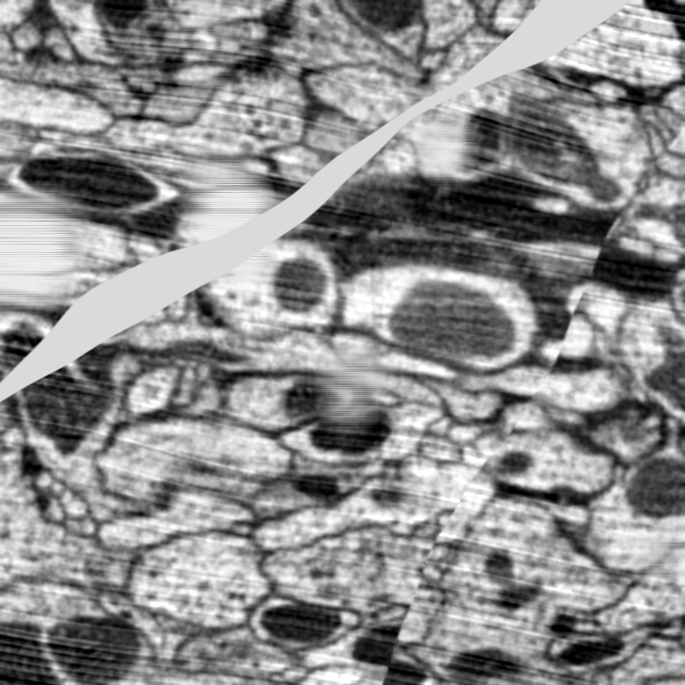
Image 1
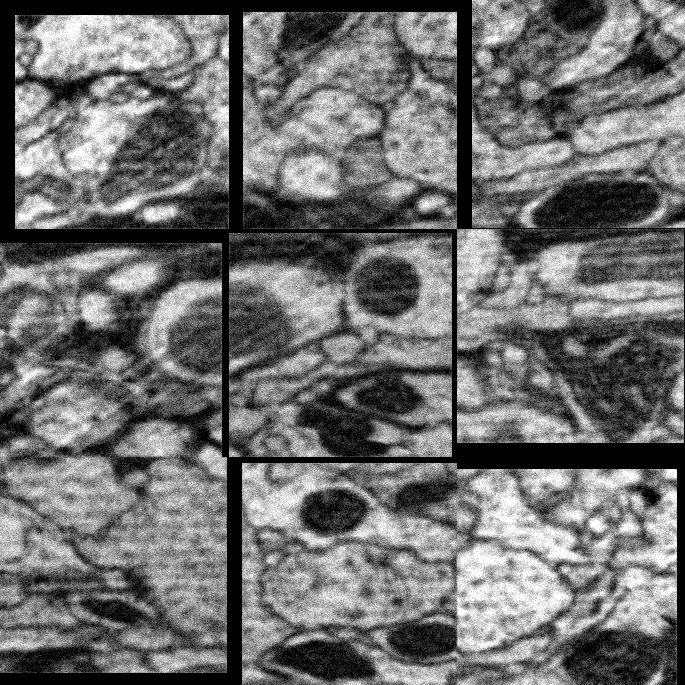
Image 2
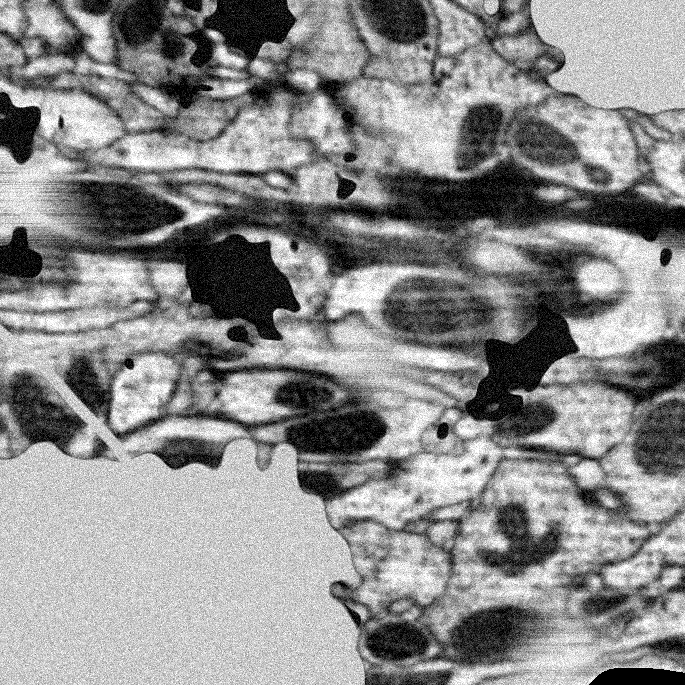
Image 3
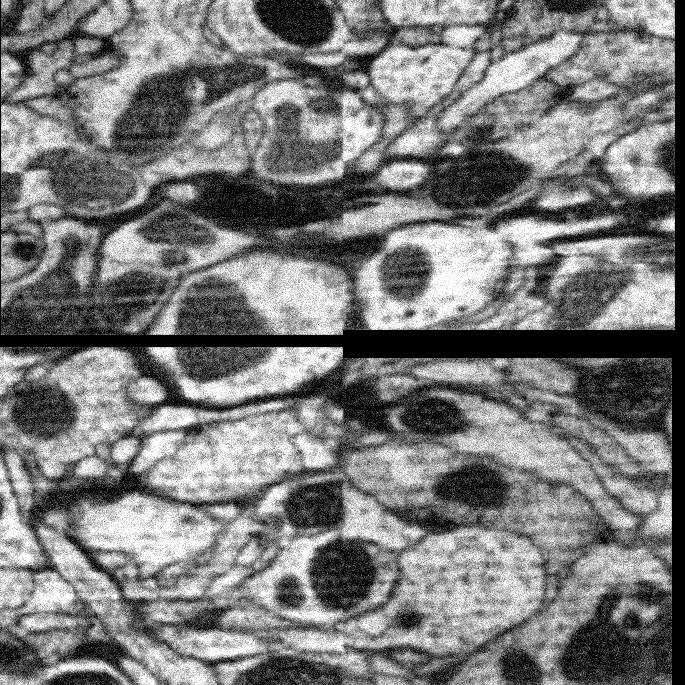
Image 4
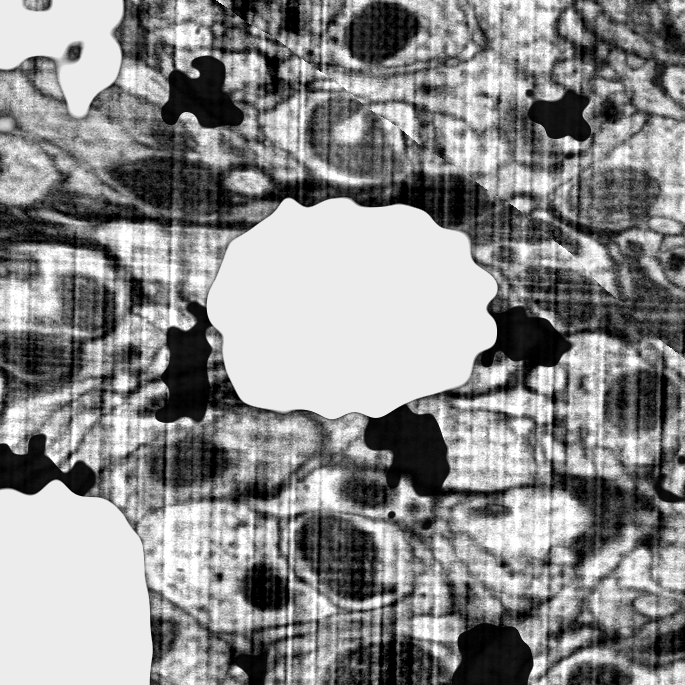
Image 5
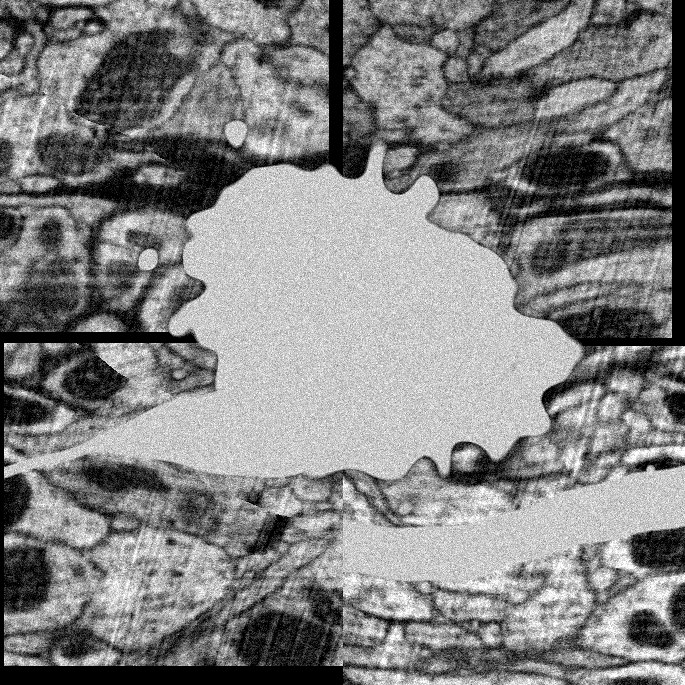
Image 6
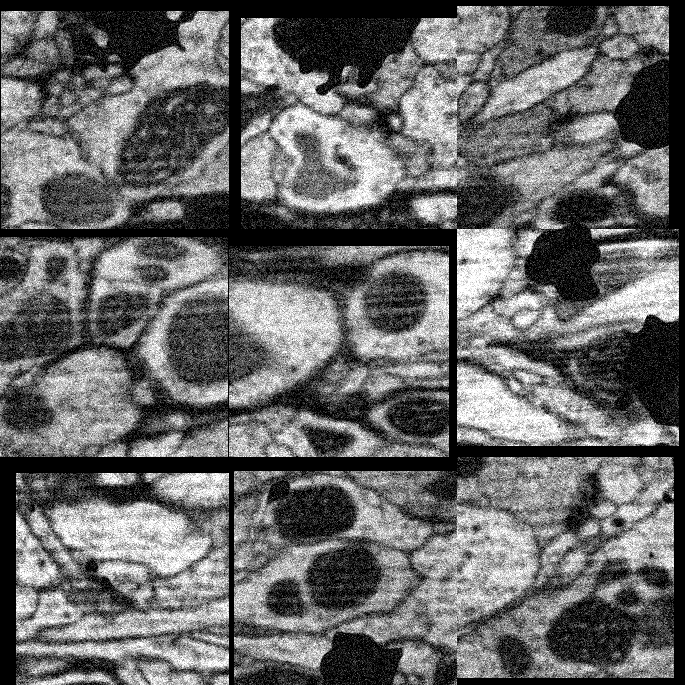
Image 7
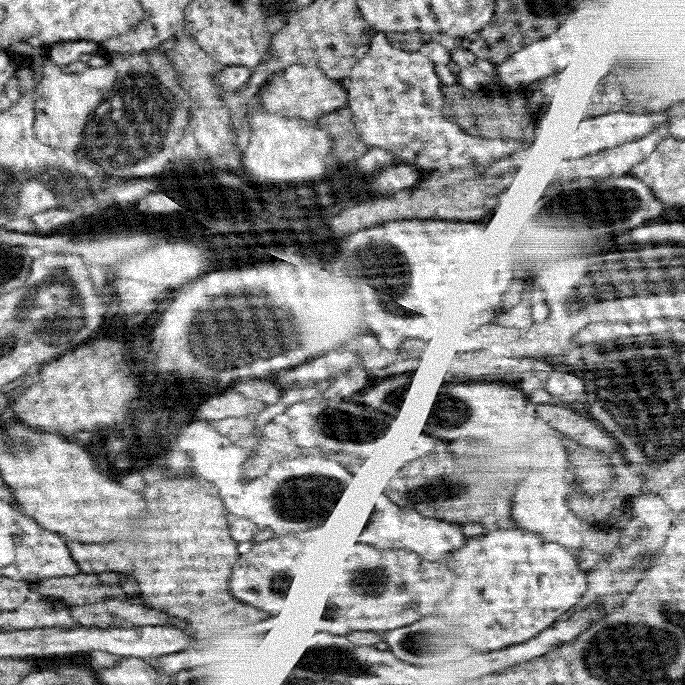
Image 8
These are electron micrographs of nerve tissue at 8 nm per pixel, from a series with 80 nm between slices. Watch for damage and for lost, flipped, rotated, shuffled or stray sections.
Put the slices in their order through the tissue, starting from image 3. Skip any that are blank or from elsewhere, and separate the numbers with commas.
3, 1, 2, 8, 6, 7, 4, 5

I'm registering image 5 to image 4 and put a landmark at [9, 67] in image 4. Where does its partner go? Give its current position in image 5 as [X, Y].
[673, 85]

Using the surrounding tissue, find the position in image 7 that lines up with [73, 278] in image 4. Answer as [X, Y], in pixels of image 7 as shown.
[60, 293]

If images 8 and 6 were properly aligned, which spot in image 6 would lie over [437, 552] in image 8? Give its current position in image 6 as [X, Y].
[90, 548]

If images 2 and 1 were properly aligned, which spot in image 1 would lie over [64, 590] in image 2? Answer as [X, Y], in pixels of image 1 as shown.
[634, 633]

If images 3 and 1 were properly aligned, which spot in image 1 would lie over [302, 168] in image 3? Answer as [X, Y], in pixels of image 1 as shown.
[283, 154]

